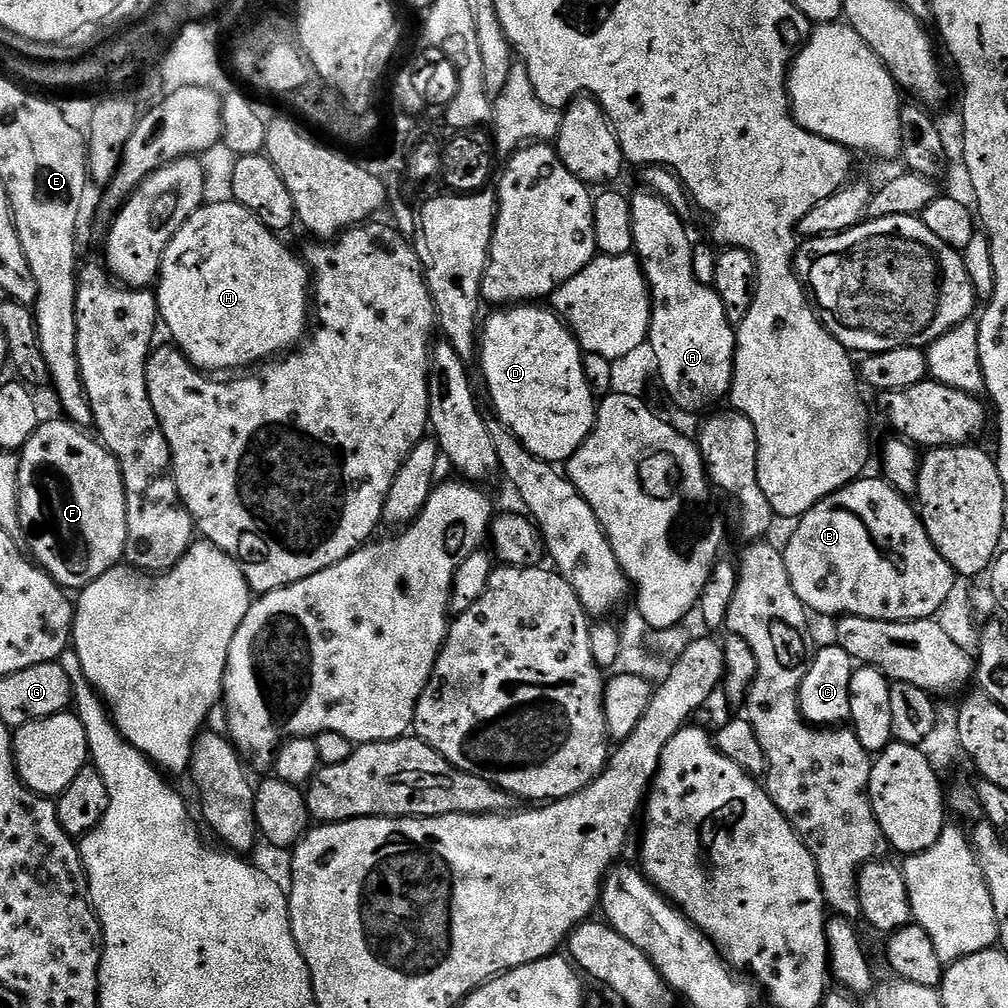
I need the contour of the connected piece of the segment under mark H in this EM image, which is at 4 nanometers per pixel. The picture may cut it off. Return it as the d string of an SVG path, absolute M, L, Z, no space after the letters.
M223 202L221 205L204 204L181 226L178 234L174 234L170 246L166 246L160 263L158 283L154 288L156 305L160 311L159 319L163 327L164 324L168 327L168 332L172 335L171 343L200 371L209 374L228 374L233 370L248 370L295 349L305 339L310 328L310 273L303 259L297 253L295 256L280 240L283 239L277 233L271 232L257 216L250 214L250 210L235 202Z

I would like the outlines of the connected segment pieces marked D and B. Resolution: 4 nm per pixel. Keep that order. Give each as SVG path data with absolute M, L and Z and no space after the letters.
M524 302L519 306L504 306L496 312L492 317L483 321L478 337L478 365L480 364L480 372L484 375L484 384L488 387L488 400L492 403L495 419L501 420L514 435L520 439L522 446L526 446L526 450L530 450L530 454L534 454L538 458L548 461L549 464L557 466L563 465L576 451L582 446L582 442L586 442L586 438L592 432L592 428L596 424L596 410L598 407L597 397L594 395L592 387L586 382L586 374L584 373L584 356L580 344L576 341L576 336L567 324L556 315L555 312L547 307L537 306L532 302Z
M861 478L852 484L847 484L844 488L838 489L837 492L831 492L826 499L819 500L806 515L795 521L796 529L793 530L788 545L783 545L782 548L786 562L786 574L790 574L790 586L794 586L794 594L798 594L798 598L809 613L815 615L817 612L820 616L832 616L831 618L861 616L862 618L895 620L897 622L902 620L927 620L935 617L950 596L952 588L957 585L957 574L950 566L950 562L946 562L946 558L942 558L942 554L938 554L934 542L930 542L930 538L924 529L924 523L921 522L919 511L914 507L913 501L883 478L868 479Z

